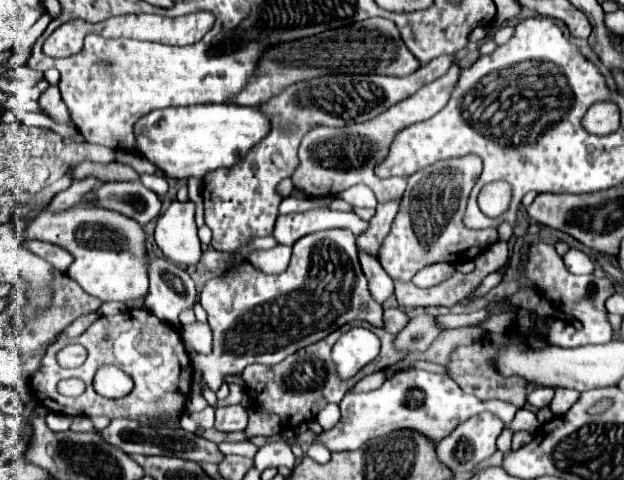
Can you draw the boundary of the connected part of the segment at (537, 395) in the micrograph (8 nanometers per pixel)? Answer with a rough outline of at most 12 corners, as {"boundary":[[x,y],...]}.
{"boundary":[[536,388],[527,402],[534,408],[550,404],[554,388]]}

